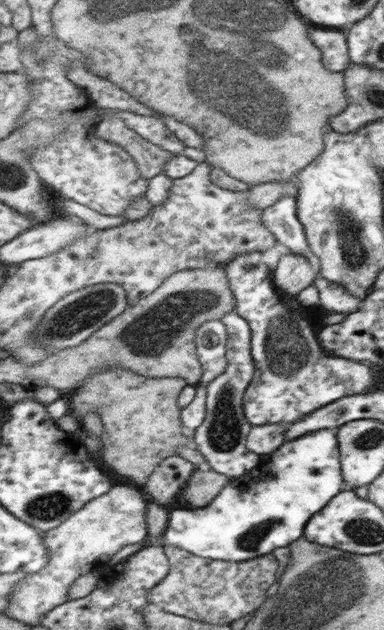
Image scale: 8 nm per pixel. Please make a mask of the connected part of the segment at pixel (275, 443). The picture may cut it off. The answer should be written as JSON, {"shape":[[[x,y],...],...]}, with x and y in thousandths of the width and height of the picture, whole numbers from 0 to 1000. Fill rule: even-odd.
{"shape":[[[750,673],[672,675],[648,681],[638,694],[641,710],[677,725],[714,717],[742,700]]]}

